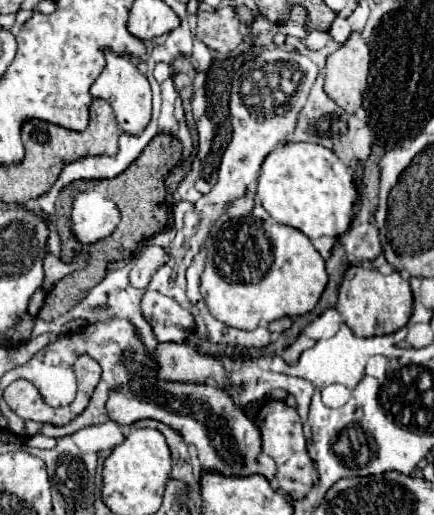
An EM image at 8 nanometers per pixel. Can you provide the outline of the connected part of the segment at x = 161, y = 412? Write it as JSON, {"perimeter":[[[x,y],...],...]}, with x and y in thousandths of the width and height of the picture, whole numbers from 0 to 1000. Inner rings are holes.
{"perimeter":[[[313,734],[295,750],[258,761],[249,773],[249,808],[272,823],[318,816],[364,816],[406,835],[433,862],[452,866],[465,913],[498,913],[525,924],[604,920],[622,936],[636,924],[636,901],[608,885],[599,835],[548,796],[521,757],[479,746],[396,746],[364,734]]]}

